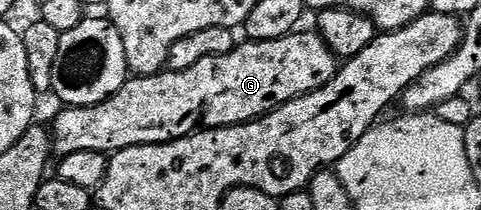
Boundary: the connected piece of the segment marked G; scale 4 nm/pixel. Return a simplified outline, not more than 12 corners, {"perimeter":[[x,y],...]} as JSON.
{"perimeter":[[317,33],[242,41],[66,107],[53,154],[250,123],[338,75]]}

